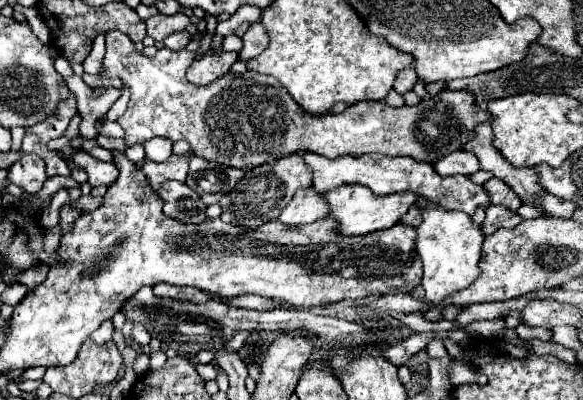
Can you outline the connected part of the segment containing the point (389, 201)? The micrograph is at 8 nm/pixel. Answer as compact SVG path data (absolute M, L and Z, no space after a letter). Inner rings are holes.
M356 184L356 186L334 188L334 190L326 192L324 198L330 204L330 216L340 222L338 234L364 236L364 234L384 230L384 228L390 228L390 226L398 224L400 218L408 212L408 208L412 204L416 204L416 200L420 196L416 196L414 192L398 192L398 194L388 194L388 196L376 196L370 188Z

